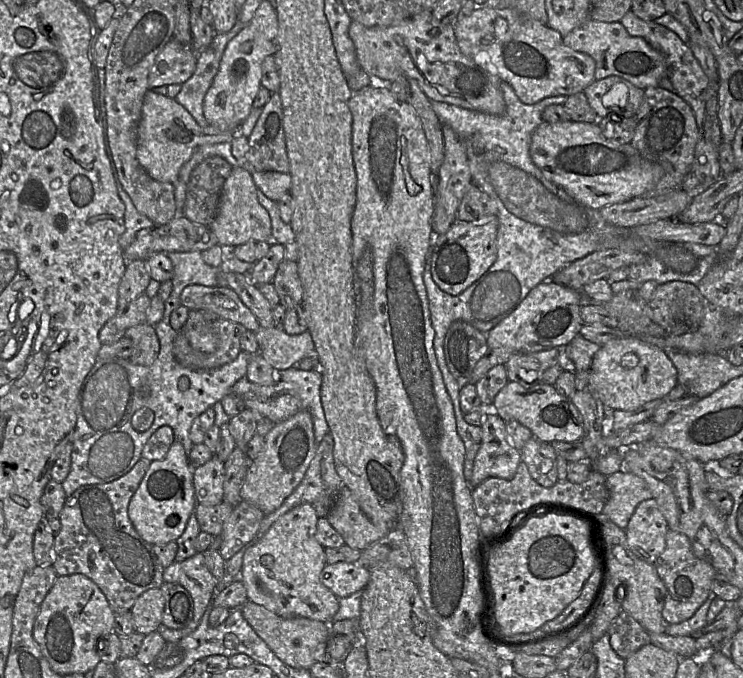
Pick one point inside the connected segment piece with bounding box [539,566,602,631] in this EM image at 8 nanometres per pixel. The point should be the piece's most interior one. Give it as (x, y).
(574, 609)

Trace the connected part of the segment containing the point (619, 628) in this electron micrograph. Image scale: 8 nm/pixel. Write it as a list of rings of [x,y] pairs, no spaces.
[[[625,611],[620,612],[607,632],[612,649],[623,659],[651,641],[649,633]]]

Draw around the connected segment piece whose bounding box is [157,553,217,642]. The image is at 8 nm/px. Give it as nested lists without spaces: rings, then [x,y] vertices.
[[[203,553],[182,562],[173,562],[164,569],[164,582],[179,584],[190,593],[194,603],[194,614],[187,627],[171,629],[161,624],[157,631],[166,642],[180,642],[182,638],[193,632],[201,622],[201,619],[214,598],[214,588],[217,580],[208,569]]]

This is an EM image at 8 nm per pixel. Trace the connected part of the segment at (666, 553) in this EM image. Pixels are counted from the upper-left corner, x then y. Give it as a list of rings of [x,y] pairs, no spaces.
[[[667,531],[666,547],[653,565],[667,589],[662,616],[668,624],[691,618],[712,594],[711,583],[717,572],[710,563],[694,555],[690,540],[683,533]]]

